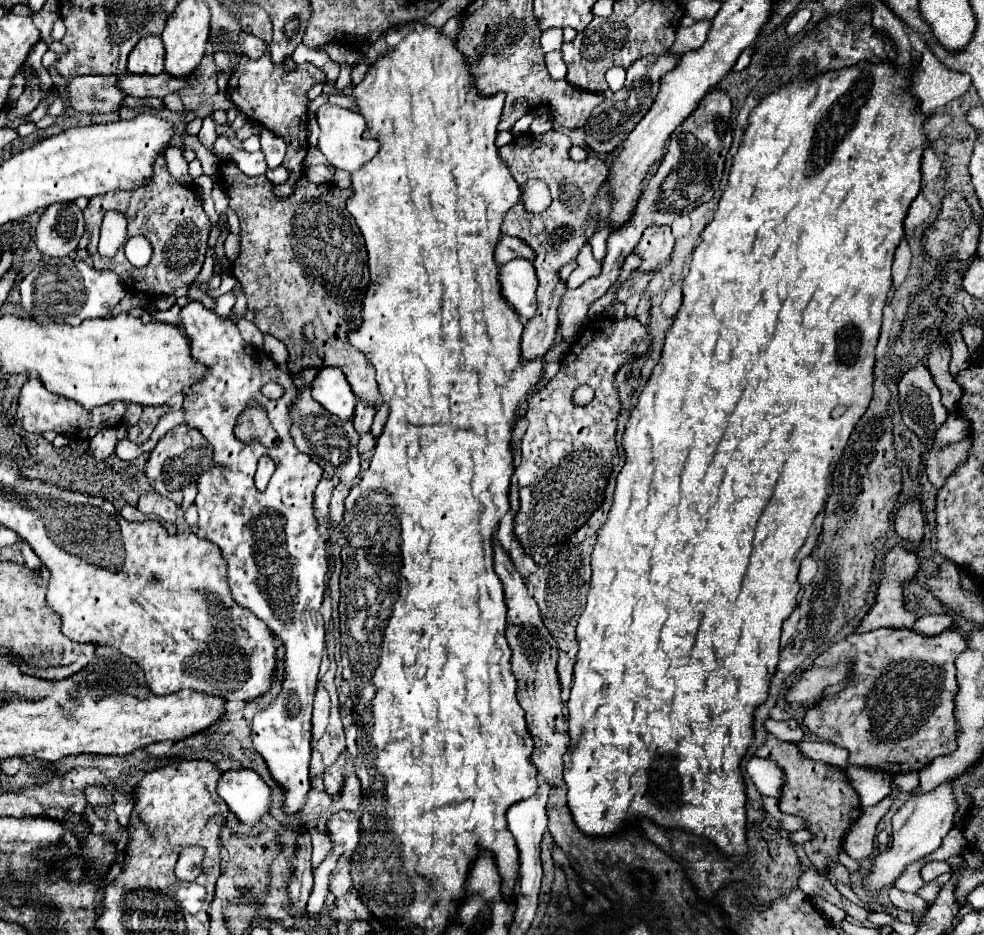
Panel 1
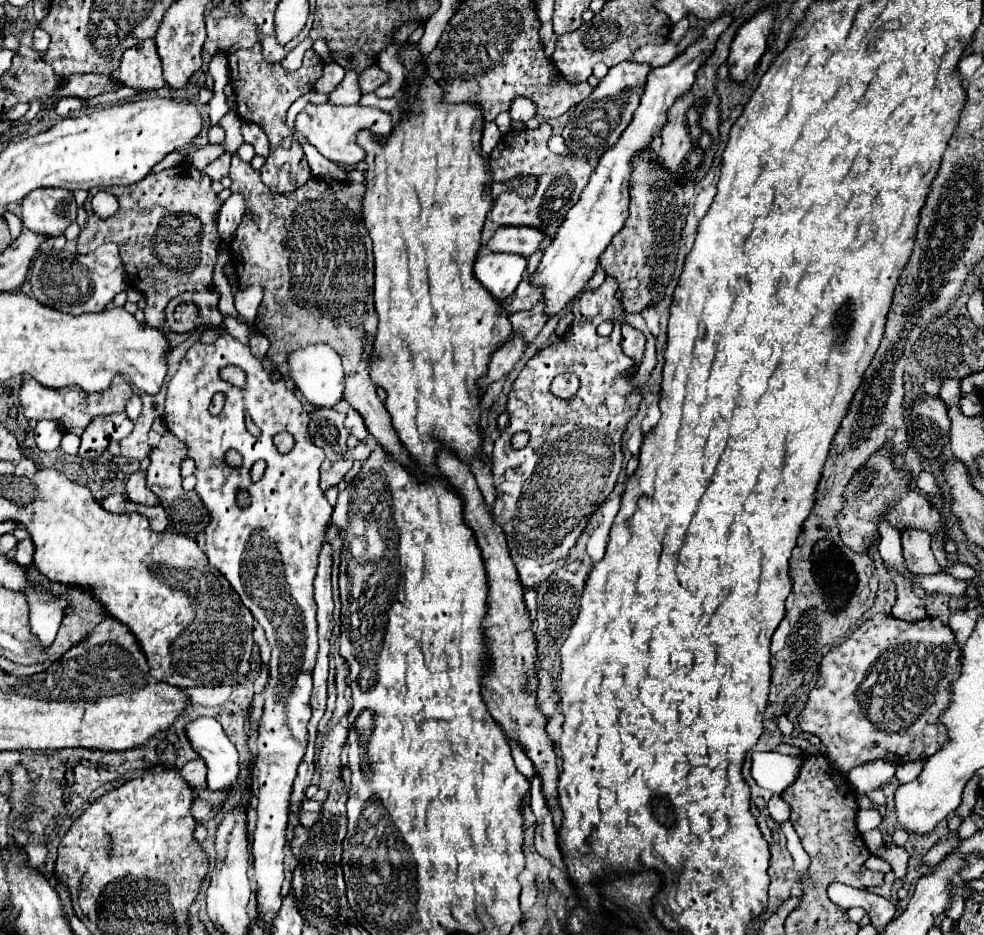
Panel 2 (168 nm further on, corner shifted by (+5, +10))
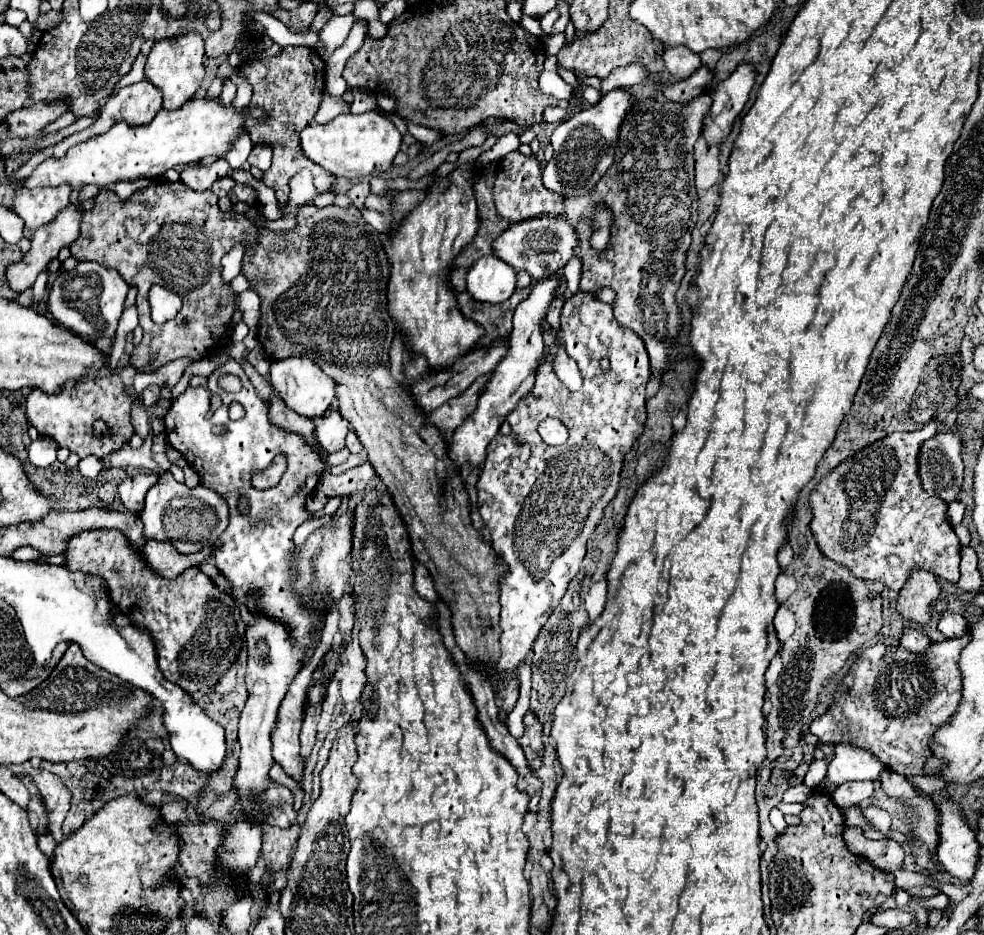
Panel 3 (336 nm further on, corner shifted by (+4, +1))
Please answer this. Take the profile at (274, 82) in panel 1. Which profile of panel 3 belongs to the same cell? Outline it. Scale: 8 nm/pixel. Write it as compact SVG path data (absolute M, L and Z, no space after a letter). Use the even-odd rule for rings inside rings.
M286 46L286 48L282 48L282 52L278 56L258 58L256 62L246 64L244 68L240 64L238 70L240 70L240 74L244 74L246 82L252 86L252 100L250 100L248 108L262 108L266 114L266 120L262 120L262 122L258 118L248 118L250 114L244 114L246 130L252 140L266 140L274 146L272 166L264 174L262 182L276 190L276 198L280 204L286 204L288 192L290 192L288 180L300 168L308 168L314 176L316 190L328 192L334 182L334 176L304 156L304 152L300 150L300 138L298 138L298 132L310 120L314 120L314 114L320 108L322 94L324 94L324 74L326 74L324 60L312 48Z

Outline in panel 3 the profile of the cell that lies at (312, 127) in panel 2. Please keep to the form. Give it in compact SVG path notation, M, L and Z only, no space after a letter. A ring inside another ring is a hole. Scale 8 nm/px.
M370 110L364 114L340 114L328 124L310 122L300 132L300 146L312 162L322 166L330 174L344 178L360 178L390 168L396 152L400 150L400 138L402 136L392 124L392 120Z

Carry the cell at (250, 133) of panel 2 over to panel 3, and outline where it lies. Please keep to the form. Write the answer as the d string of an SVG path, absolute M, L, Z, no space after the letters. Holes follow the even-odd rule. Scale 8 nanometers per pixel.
M254 144L248 156L248 162L260 170L268 170L272 160L272 146L270 144Z

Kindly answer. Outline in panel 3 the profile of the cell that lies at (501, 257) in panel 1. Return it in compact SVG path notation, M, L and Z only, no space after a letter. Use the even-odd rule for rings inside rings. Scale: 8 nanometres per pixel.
M532 218L532 222L520 222L504 230L504 234L494 242L494 254L514 270L526 270L536 280L564 266L572 258L576 246L578 240L570 222L562 218Z

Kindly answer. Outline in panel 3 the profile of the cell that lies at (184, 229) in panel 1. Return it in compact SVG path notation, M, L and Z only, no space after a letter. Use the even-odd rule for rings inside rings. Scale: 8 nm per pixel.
M172 182L166 186L152 184L140 192L134 192L126 202L116 196L112 190L100 190L100 194L94 198L96 206L92 210L82 212L82 224L80 224L80 236L70 244L72 256L82 262L98 262L102 266L112 266L118 270L124 280L138 288L138 300L136 308L140 314L140 326L144 330L142 342L134 348L130 356L130 364L134 368L148 368L156 370L164 366L170 360L188 356L192 360L200 360L204 354L226 346L230 340L230 318L234 312L234 298L232 290L222 284L220 280L220 260L226 252L232 250L236 242L256 242L258 228L252 226L244 214L234 212L222 212L218 208L218 198L212 190L196 192L188 188L184 182ZM152 284L160 284L172 292L176 292L182 298L182 310L176 318L168 320L166 324L154 324L150 318L150 304L148 304L148 290Z

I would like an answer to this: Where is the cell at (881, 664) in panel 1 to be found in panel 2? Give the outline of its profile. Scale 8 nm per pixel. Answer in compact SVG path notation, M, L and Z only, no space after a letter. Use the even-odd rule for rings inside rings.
M879 613L855 629L839 647L831 649L823 657L819 673L807 705L799 715L799 727L821 739L829 749L827 757L831 757L831 763L839 771L845 773L859 763L875 759L885 759L893 765L917 759L925 761L947 741L947 731L939 723L939 715L951 703L951 687L961 673L961 649L951 629L939 619L909 625L887 613Z

